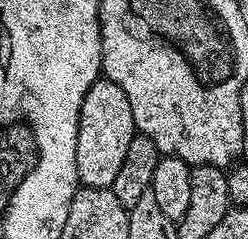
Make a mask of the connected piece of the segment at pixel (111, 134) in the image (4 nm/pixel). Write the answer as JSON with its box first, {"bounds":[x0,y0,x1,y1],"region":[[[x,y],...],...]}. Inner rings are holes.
{"bounds":[76,77,137,188],"region":[[[104,77],[87,91],[80,107],[79,133],[76,135],[76,175],[89,188],[112,188],[116,174],[127,157],[128,146],[137,134],[131,103],[123,89]]]}

